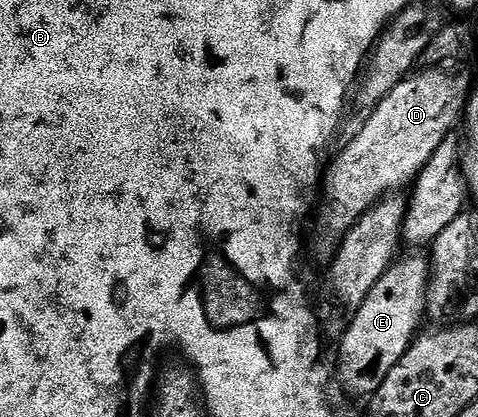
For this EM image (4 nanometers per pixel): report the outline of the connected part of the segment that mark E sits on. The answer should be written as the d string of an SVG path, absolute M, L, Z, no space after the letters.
M404 257L392 262L392 266L384 272L382 279L374 283L370 295L351 314L352 322L340 341L340 381L348 393L356 397L371 398L372 394L382 387L382 379L390 375L390 367L406 355L406 351L421 332L420 320L425 320L428 302L428 270L430 261L424 257Z

